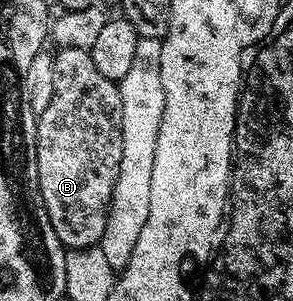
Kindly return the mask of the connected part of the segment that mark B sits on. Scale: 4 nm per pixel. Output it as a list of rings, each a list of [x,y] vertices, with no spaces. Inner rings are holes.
[[[58,48],[54,56],[52,102],[48,102],[48,110],[41,112],[36,123],[36,174],[40,198],[44,202],[48,222],[52,222],[52,230],[56,230],[56,238],[60,238],[67,250],[101,245],[116,174],[120,174],[122,103],[117,83],[104,78],[104,74],[96,70],[96,62],[92,62],[87,49]]]

